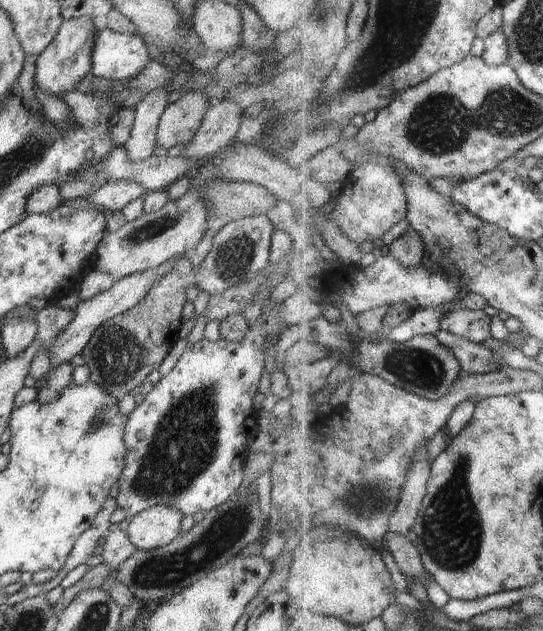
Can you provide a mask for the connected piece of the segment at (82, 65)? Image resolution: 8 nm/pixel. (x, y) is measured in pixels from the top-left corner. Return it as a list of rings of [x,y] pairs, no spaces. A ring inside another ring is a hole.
[[[81,16],[75,19],[63,20],[59,26],[57,34],[54,36],[51,44],[36,60],[35,84],[49,96],[57,96],[65,92],[75,91],[77,82],[85,78],[91,70],[91,52],[95,44],[96,27],[91,17]]]

